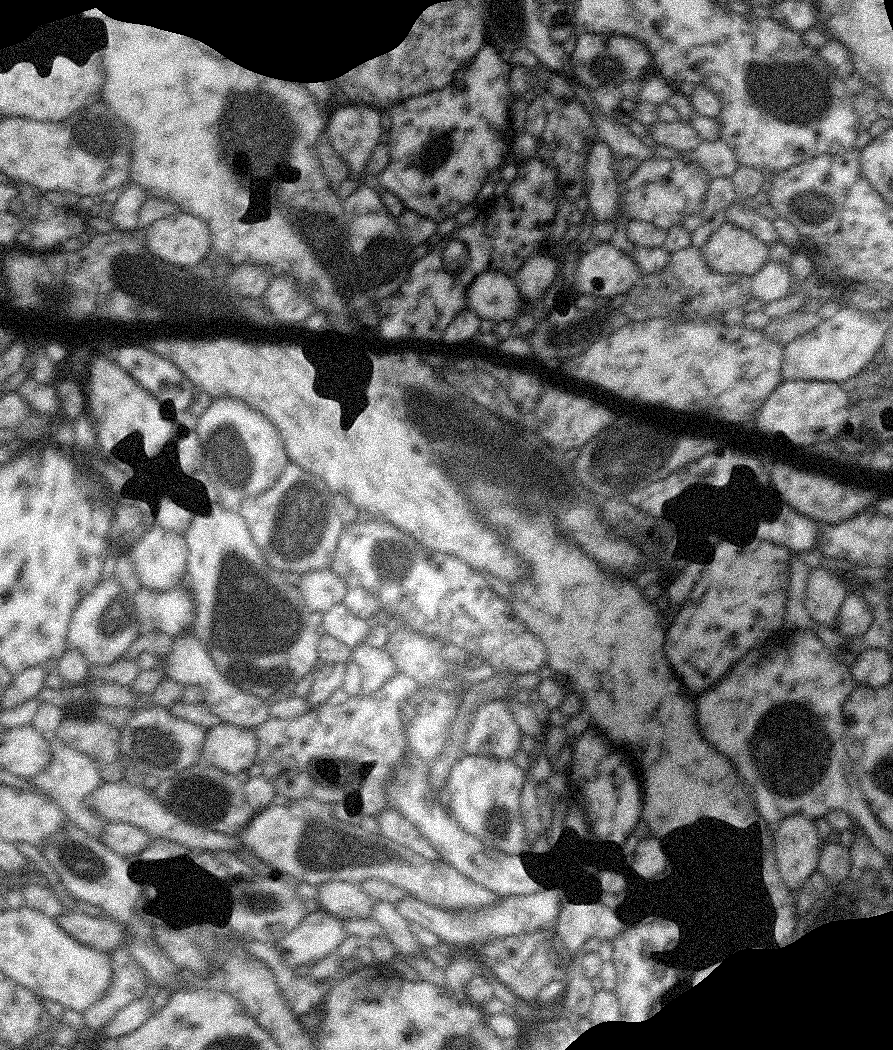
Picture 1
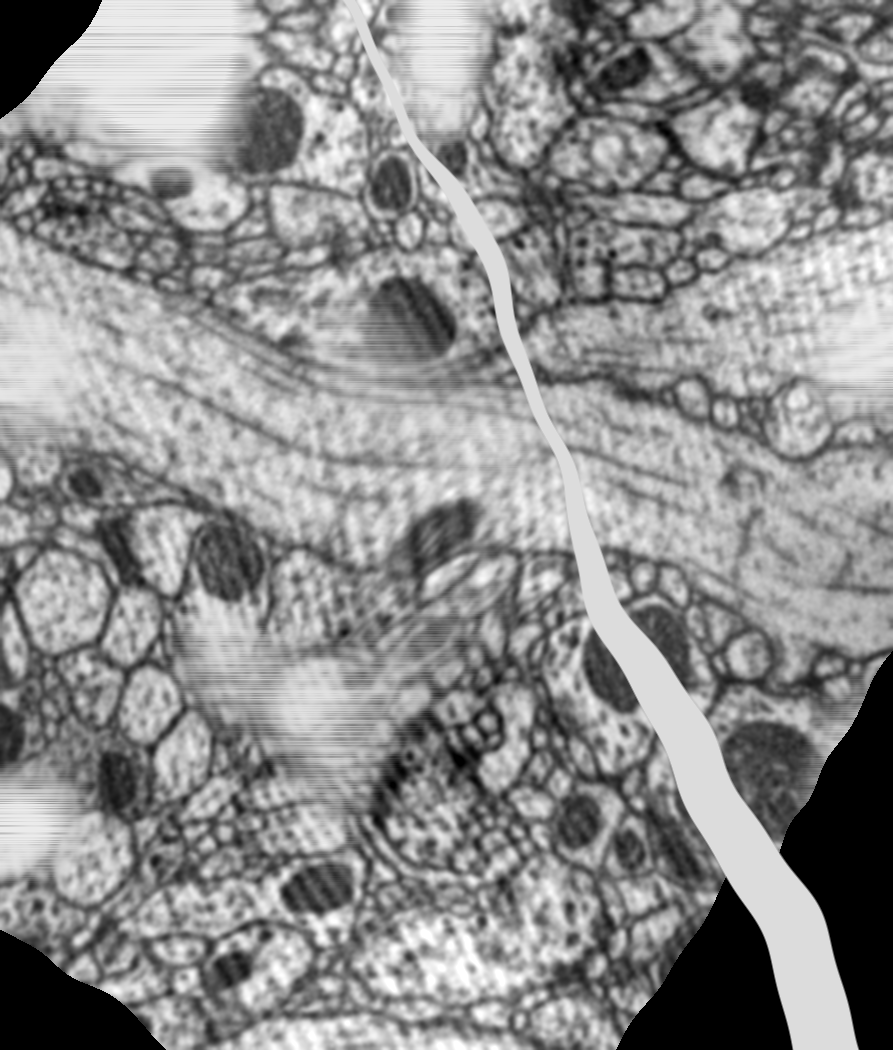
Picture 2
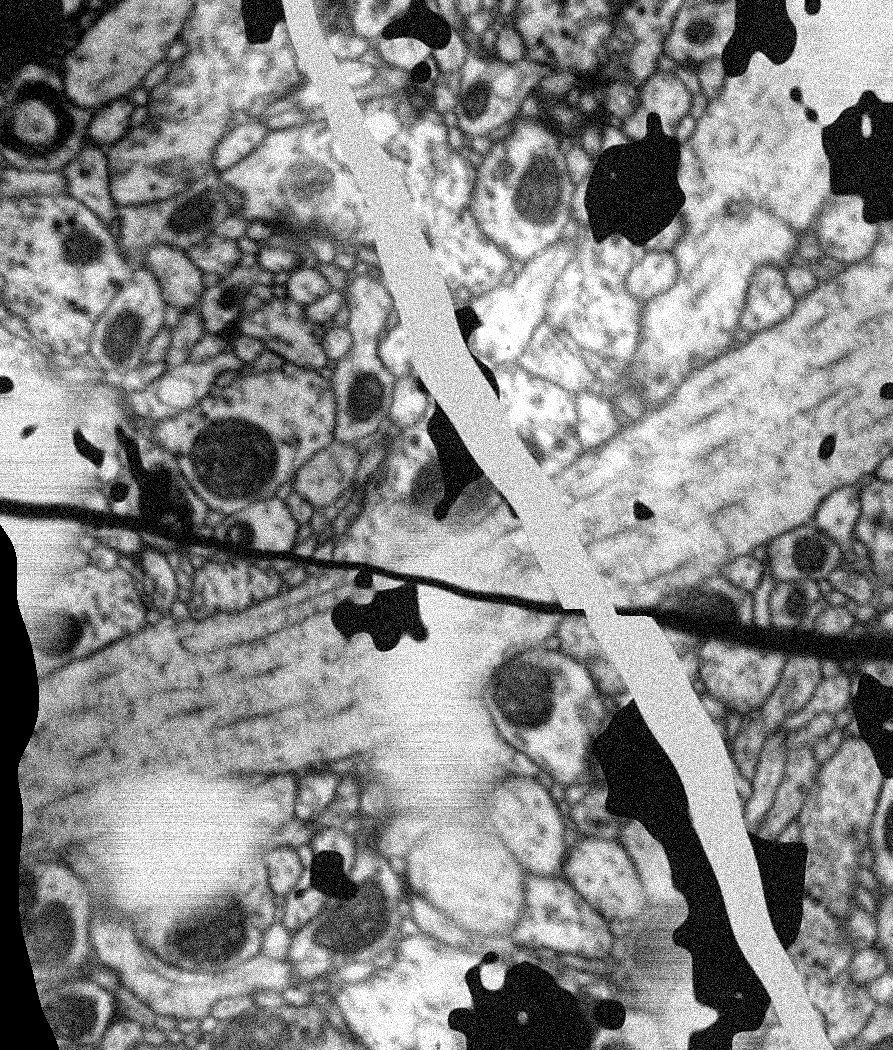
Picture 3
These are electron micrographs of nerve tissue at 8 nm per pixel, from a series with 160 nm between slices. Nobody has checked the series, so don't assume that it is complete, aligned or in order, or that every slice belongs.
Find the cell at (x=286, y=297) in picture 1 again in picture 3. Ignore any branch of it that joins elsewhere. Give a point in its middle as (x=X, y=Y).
(x=768, y=298)

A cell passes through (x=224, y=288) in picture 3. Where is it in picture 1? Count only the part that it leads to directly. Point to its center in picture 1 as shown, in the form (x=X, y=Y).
(x=208, y=798)

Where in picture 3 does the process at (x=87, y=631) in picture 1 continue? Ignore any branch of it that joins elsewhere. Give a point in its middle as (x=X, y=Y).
(x=486, y=94)

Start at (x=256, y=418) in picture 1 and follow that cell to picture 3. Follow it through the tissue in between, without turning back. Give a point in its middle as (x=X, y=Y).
(x=655, y=270)

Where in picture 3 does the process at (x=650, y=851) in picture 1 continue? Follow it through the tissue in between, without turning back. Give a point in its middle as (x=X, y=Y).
(x=153, y=563)

